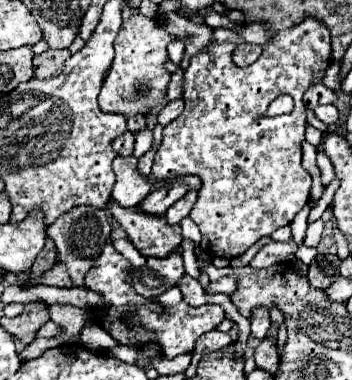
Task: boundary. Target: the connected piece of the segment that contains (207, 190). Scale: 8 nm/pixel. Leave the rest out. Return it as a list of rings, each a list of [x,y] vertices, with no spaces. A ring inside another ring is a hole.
[[[306,17],[302,23],[282,29],[280,33],[268,33],[266,23],[246,23],[240,31],[212,29],[212,41],[206,51],[196,53],[184,71],[184,93],[186,103],[180,117],[164,127],[162,143],[154,155],[152,177],[154,179],[176,179],[182,175],[198,175],[202,187],[198,191],[196,205],[190,211],[190,219],[200,227],[202,241],[200,249],[208,257],[234,259],[254,245],[262,235],[272,235],[278,227],[288,225],[294,215],[308,203],[312,179],[302,169],[302,141],[306,131],[306,109],[302,95],[308,87],[322,83],[324,73],[332,59],[330,31],[322,21]],[[240,43],[258,43],[262,55],[248,67],[238,67],[232,61],[232,51]],[[290,93],[294,97],[294,109],[288,115],[268,117],[268,105],[280,95]]]

